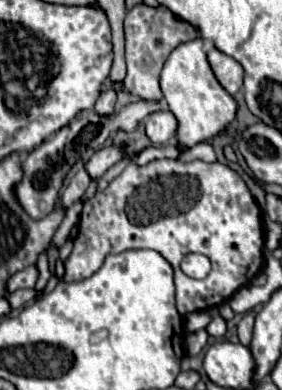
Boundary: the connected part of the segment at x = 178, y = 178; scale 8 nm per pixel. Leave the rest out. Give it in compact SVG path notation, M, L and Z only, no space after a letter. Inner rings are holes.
M152 160L146 166L136 166L134 162L126 166L126 170L110 182L104 192L96 192L94 198L84 202L84 210L78 222L78 236L74 240L74 248L64 262L64 282L80 282L90 278L90 274L102 268L102 262L108 254L120 254L130 248L150 248L160 252L174 268L176 280L176 306L182 316L200 310L212 310L228 302L234 292L246 286L256 274L264 270L264 224L262 212L252 198L246 182L234 172L228 164L220 162L180 162L180 160ZM200 252L210 258L212 272L204 280L196 280L186 276L180 270L180 262L186 254Z

